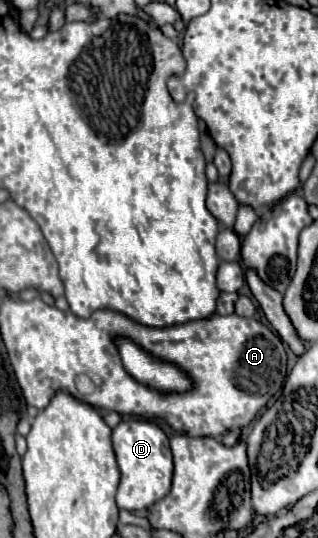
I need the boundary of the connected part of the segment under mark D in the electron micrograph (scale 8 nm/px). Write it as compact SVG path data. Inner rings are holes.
M147 419L121 421L113 429L113 449L121 471L121 483L115 495L119 509L145 511L169 493L173 476L173 455L169 447L169 437L159 425Z

